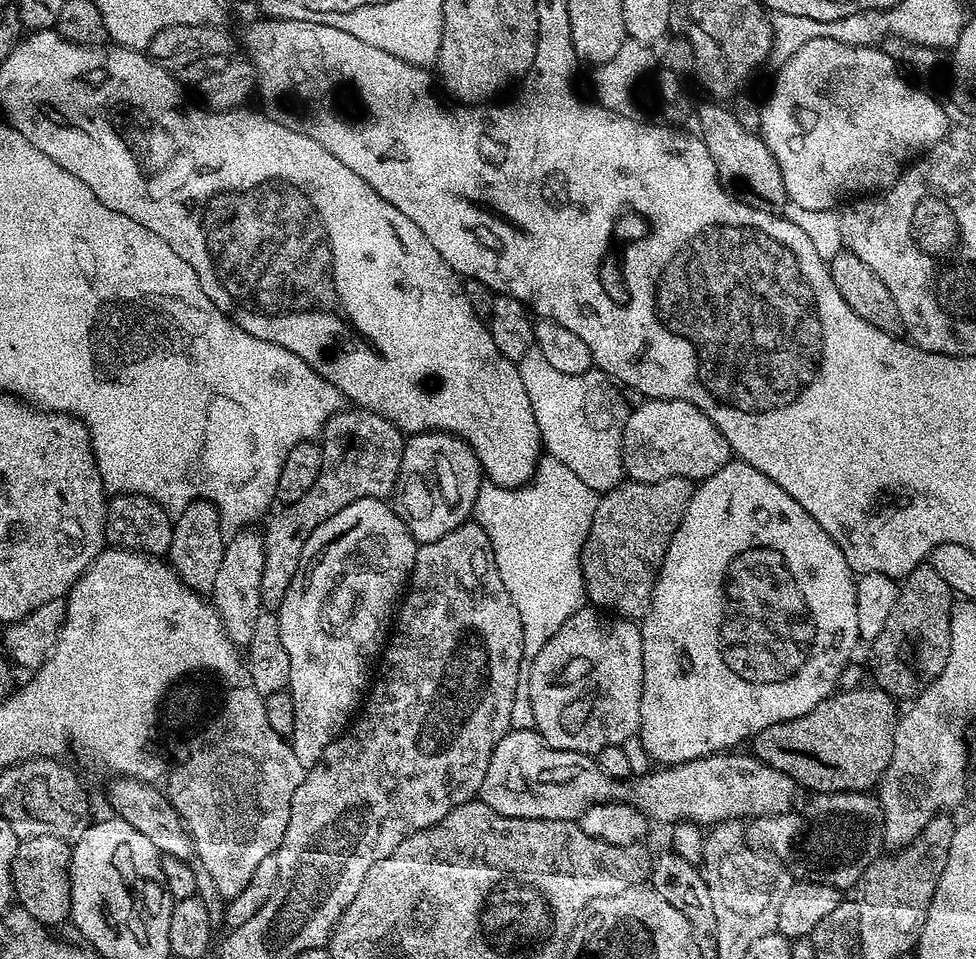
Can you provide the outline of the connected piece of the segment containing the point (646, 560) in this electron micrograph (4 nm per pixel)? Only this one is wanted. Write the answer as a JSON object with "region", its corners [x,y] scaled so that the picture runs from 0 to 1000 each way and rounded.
{"region":[[[698,496],[678,498],[674,503],[640,499],[632,509],[626,509],[612,520],[609,544],[605,544],[605,557],[594,576],[598,619],[603,631],[614,632],[641,647],[659,648],[665,632],[668,631],[672,600],[676,596],[680,579],[686,569],[686,561],[691,553],[695,553],[703,536],[703,528],[707,523],[710,512],[710,502]]]}

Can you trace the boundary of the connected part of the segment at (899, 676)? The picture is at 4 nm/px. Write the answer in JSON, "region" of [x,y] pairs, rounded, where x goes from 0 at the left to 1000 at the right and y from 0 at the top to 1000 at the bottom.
{"region":[[[943,588],[934,597],[925,602],[916,630],[904,659],[891,668],[893,676],[893,705],[897,716],[915,728],[938,728],[947,716],[957,711],[969,694],[973,682],[973,640],[977,618],[954,590]]]}

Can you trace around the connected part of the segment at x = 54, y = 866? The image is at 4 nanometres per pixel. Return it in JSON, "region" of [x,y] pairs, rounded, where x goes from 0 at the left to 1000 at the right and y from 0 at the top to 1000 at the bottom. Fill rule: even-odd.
{"region":[[[50,872],[22,876],[12,900],[12,929],[19,946],[26,947],[39,962],[46,966],[69,960],[74,953],[73,902],[74,880],[71,877]]]}

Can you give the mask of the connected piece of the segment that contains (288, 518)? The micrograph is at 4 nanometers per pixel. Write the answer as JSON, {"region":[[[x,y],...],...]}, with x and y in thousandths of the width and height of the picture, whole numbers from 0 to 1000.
{"region":[[[357,423],[343,430],[330,452],[330,490],[326,498],[309,519],[300,526],[292,526],[274,539],[275,547],[268,551],[270,561],[270,589],[266,608],[266,629],[272,635],[283,636],[291,629],[293,615],[307,589],[314,561],[334,540],[346,536],[350,528],[367,523],[367,519],[392,521],[401,518],[410,502],[410,487],[416,455],[395,436],[382,430],[374,430],[368,423]]]}

